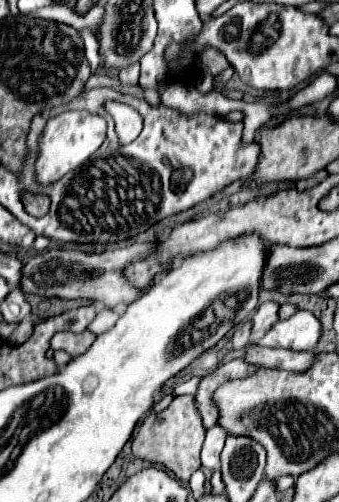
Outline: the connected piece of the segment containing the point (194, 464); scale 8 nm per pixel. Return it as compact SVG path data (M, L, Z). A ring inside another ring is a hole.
M193 395L175 397L173 403L161 413L147 413L139 423L139 433L133 439L131 451L135 457L147 459L151 463L161 463L169 471L177 475L183 483L191 479L191 475L201 467L201 447L205 441L207 429L203 427L201 413L197 409Z

